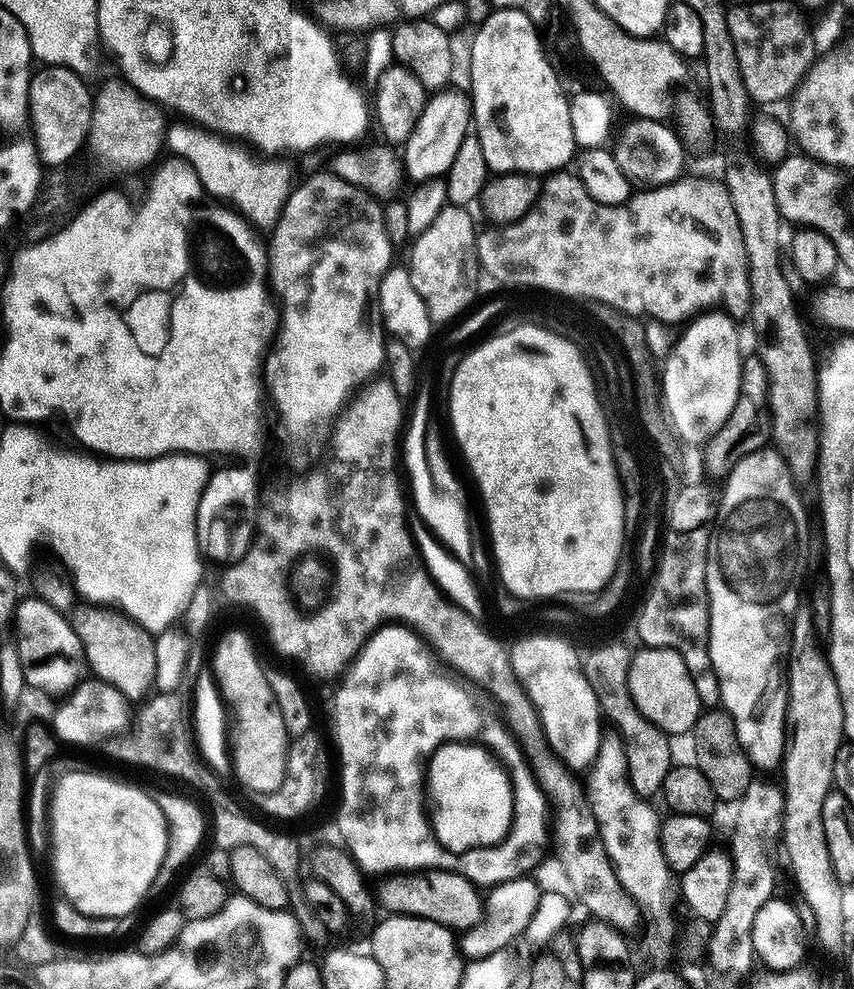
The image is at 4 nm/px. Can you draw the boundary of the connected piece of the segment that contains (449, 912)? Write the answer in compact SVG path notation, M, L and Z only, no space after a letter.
M425 871L423 874L396 874L391 877L392 885L386 887L378 900L388 907L389 913L397 916L417 916L430 922L438 922L451 928L457 934L463 934L484 918L485 897L462 874L453 871Z

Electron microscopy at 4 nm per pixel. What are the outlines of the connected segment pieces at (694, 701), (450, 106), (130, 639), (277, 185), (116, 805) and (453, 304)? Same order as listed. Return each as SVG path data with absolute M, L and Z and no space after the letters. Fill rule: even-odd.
M644 646L639 650L632 653L628 675L628 685L636 705L644 716L668 733L669 737L677 738L683 732L691 733L700 720L702 705L696 689L696 677L686 666L682 654L673 648Z
M451 90L433 91L424 103L422 114L410 134L410 138L402 146L403 175L412 182L425 182L439 180L447 177L450 170L450 162L458 154L458 146L462 146L462 138L470 132L470 100L467 95Z
M123 616L121 620L108 620L108 628L96 628L96 632L88 632L88 628L75 628L78 638L80 639L80 645L84 647L84 658L89 669L93 668L95 675L99 679L104 680L110 686L114 686L122 693L129 702L140 702L145 699L153 691L155 682L155 639L149 633L145 632L139 624L135 624L132 620L129 620L127 616Z
M169 127L166 132L166 144L169 149L172 147L176 151L173 153L179 159L192 165L205 193L217 201L234 206L235 211L239 212L253 229L275 228L284 209L284 203L294 187L291 170L284 164L256 164L252 157L243 152L243 147L209 134L199 127L184 127L188 128Z
M68 772L56 784L50 800L50 853L52 852L52 872L60 883L63 899L68 900L84 915L90 917L113 916L124 918L128 916L144 900L148 891L153 891L155 875L162 866L164 855L167 853L168 822L162 810L156 804L155 795L150 791L143 792L136 784L127 784L124 780L115 780L112 776L99 776L96 772Z
M447 204L438 210L438 218L422 230L420 236L411 241L412 253L408 256L406 267L418 298L426 302L426 314L430 314L433 325L451 325L462 313L462 306L470 304L470 285L472 276L481 279L480 260L476 257L476 224L467 207ZM457 315L457 316L456 316ZM456 316L456 317L455 317Z

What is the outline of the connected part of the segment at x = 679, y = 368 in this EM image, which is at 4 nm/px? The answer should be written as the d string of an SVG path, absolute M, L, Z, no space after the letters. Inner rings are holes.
M704 310L695 318L689 319L686 327L688 329L680 337L678 335L675 337L671 351L662 364L662 375L659 377L662 407L666 413L667 423L671 425L675 435L680 435L688 444L704 446L712 436L718 434L718 430L722 430L726 418L730 418L738 402L745 353L740 352L737 321L723 310Z

